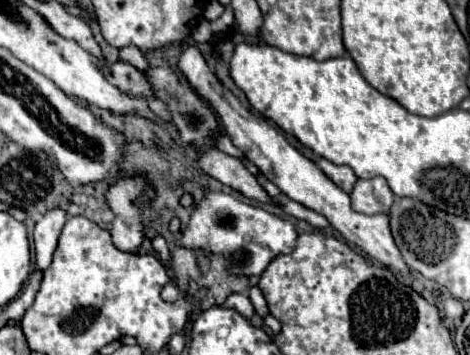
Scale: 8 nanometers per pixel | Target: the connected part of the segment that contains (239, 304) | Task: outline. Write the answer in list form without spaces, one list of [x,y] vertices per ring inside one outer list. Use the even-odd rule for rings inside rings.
[[[231,294],[231,296],[227,296],[227,300],[223,302],[223,308],[237,310],[245,318],[251,318],[251,314],[253,314],[253,304],[251,304],[251,300],[245,294]]]

